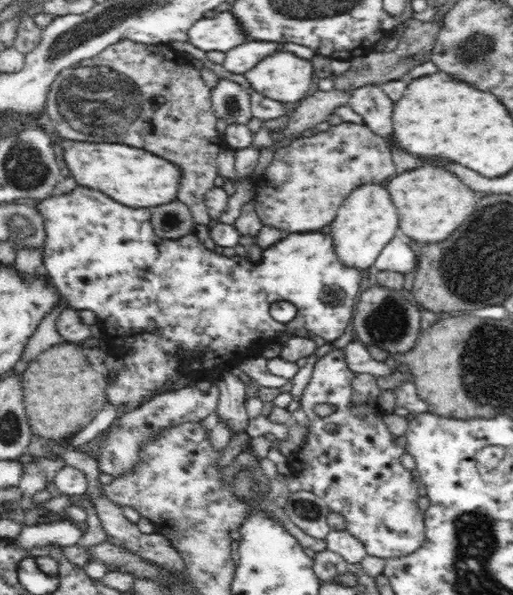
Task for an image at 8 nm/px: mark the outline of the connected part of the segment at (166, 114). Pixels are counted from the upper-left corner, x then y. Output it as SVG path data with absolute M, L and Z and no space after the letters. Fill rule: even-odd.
M130 39L119 40L118 43L104 48L104 51L94 56L94 58L84 60L82 63L68 70L60 71L59 75L56 76L55 82L52 83L50 92L47 94L45 108L46 112L48 112L48 118L50 118L52 126L54 126L54 130L63 139L76 141L77 143L116 142L127 144L129 147L147 150L156 156L170 160L172 164L179 165L179 168L182 168L183 171L182 184L180 184L180 192L178 194L180 196L179 201L189 207L195 223L209 226L214 222L208 214L206 201L208 192L212 190L211 188L216 187L214 186L214 179L218 176L216 157L218 156L219 150L223 147L224 137L219 136L216 131L217 116L211 105L210 88L206 85L202 77L200 77L200 71L196 67L182 62L180 52L172 50L170 46L164 46L164 43L160 43L160 46L148 46L148 44L134 42Z

